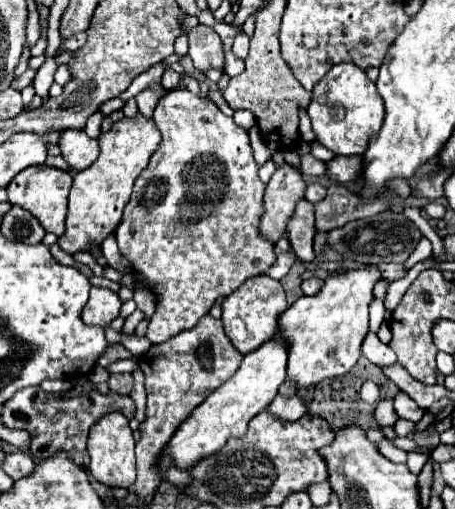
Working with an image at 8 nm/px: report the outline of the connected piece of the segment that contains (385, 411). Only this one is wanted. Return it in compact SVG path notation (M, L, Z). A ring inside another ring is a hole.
M381 399L377 403L377 409L375 409L375 419L379 423L379 427L387 427L387 425L395 425L395 421L399 419L395 409L393 409L393 401L391 399Z

